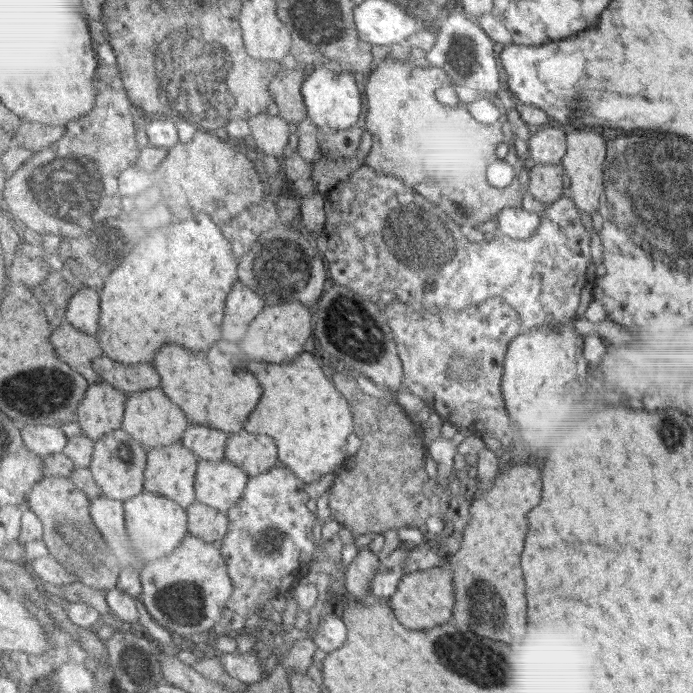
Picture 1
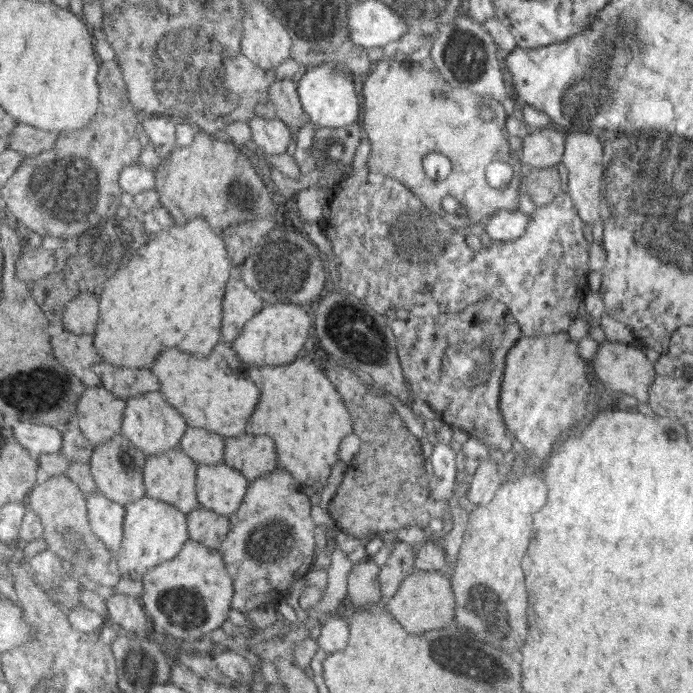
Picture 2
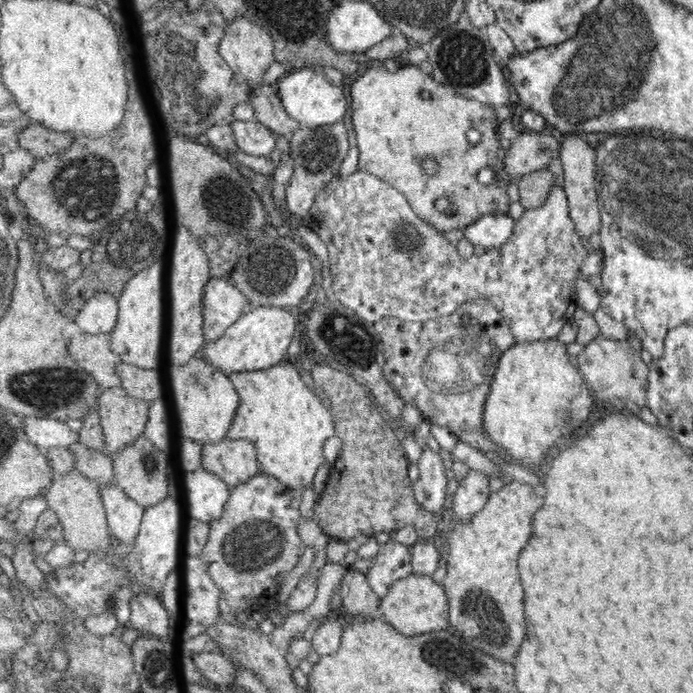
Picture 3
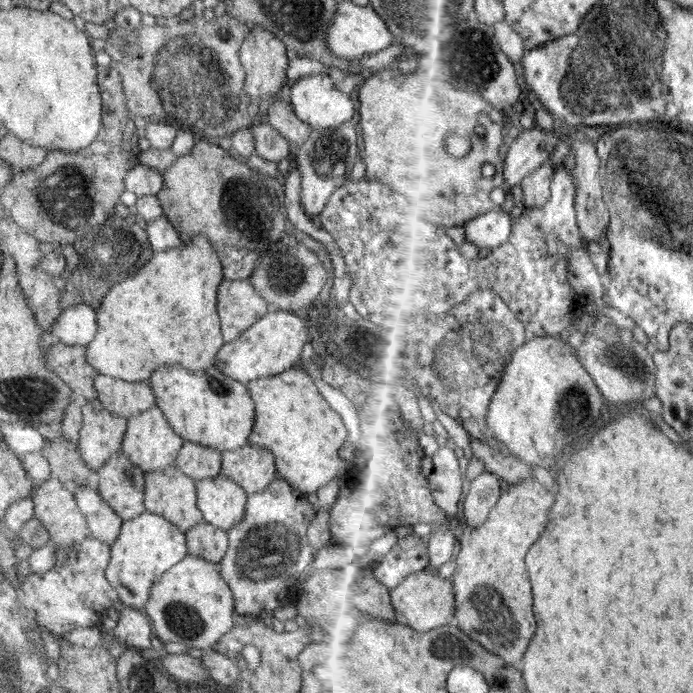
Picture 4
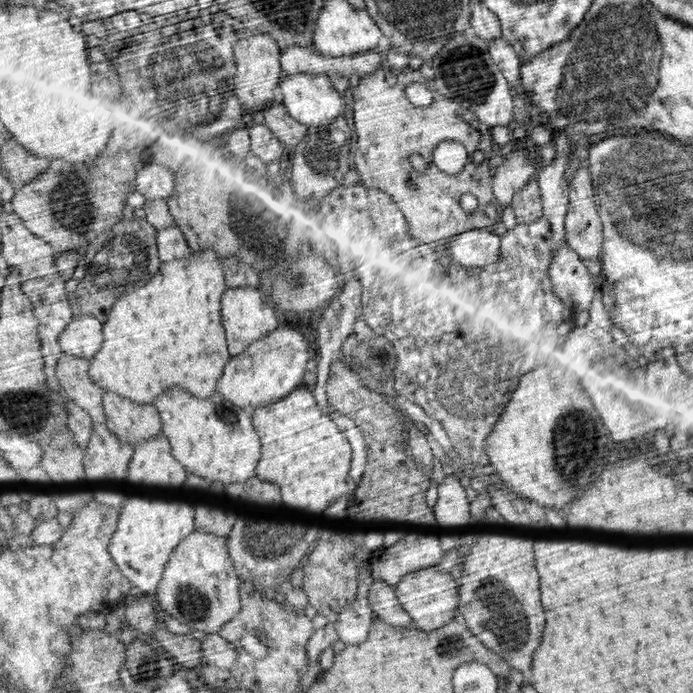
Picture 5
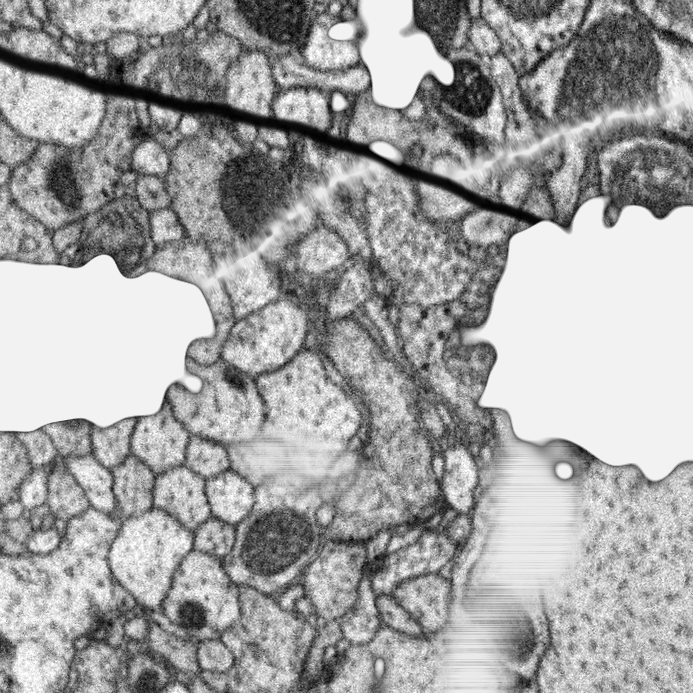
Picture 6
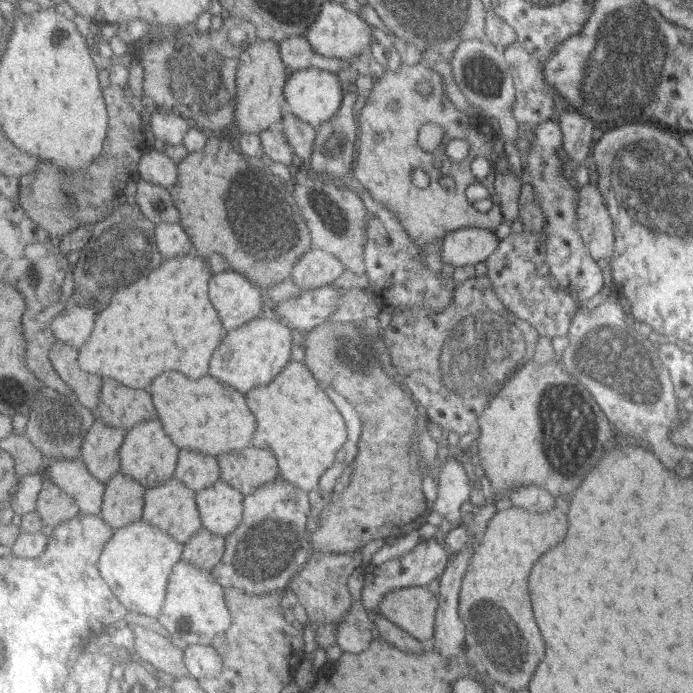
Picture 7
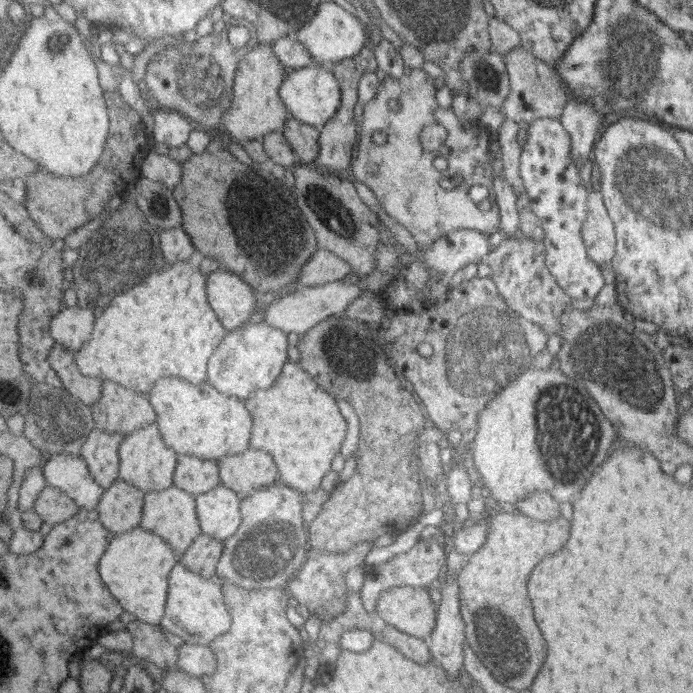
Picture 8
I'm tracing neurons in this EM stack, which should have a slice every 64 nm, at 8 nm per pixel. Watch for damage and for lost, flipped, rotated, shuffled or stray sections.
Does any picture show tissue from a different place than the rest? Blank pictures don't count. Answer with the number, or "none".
none

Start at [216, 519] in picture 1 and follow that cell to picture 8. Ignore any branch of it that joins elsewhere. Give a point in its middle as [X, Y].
[204, 558]

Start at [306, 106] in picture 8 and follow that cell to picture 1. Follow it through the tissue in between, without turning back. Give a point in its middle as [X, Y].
[333, 99]

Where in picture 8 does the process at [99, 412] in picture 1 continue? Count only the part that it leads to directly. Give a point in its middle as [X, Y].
[101, 451]

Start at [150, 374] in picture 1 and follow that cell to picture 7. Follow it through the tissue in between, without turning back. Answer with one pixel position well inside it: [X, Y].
[121, 406]

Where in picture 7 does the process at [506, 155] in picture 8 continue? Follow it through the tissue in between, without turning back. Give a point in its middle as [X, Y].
[480, 70]

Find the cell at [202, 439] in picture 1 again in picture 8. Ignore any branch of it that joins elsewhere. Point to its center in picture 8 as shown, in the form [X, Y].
[197, 476]

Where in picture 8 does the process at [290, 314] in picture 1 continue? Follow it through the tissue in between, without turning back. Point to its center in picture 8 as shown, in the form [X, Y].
[253, 356]

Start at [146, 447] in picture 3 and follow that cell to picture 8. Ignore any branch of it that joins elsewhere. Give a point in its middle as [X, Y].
[121, 509]

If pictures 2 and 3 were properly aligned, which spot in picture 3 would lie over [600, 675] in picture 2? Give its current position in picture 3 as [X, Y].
[596, 675]

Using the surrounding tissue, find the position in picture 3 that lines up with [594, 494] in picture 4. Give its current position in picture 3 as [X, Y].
[587, 501]

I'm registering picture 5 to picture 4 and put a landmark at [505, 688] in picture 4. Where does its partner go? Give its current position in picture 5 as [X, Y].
[511, 685]

